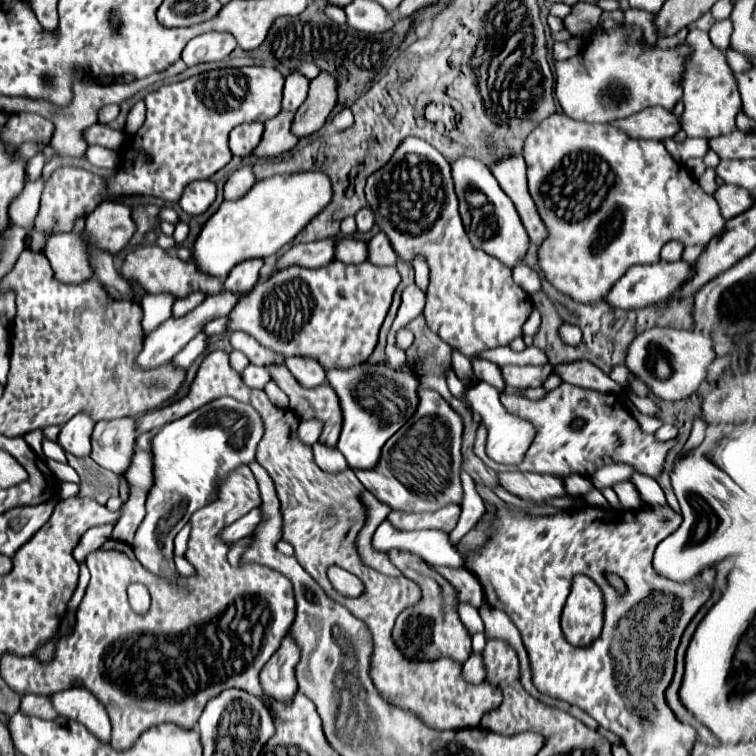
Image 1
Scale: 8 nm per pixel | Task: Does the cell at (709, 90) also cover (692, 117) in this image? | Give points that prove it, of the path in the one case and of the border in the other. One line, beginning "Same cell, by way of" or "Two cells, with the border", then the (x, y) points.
Same cell, by way of (711, 110)

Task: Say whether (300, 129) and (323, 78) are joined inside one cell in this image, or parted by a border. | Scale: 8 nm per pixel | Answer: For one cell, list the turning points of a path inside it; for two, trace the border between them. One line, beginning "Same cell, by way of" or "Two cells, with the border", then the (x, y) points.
Same cell, by way of (305, 120)

